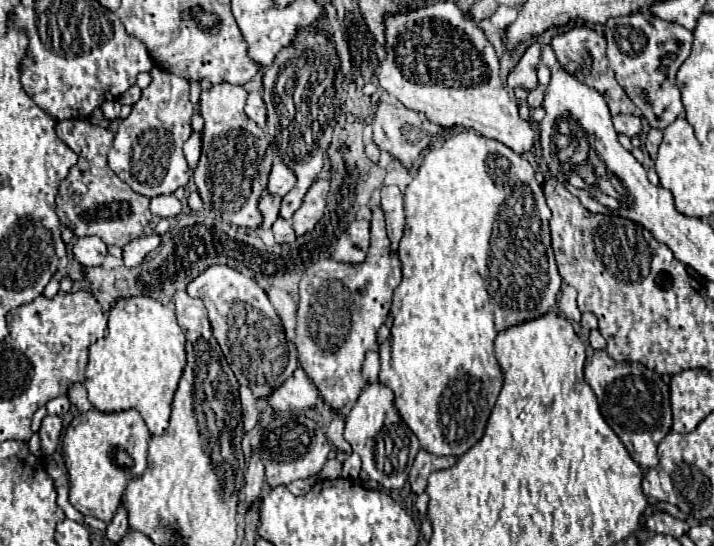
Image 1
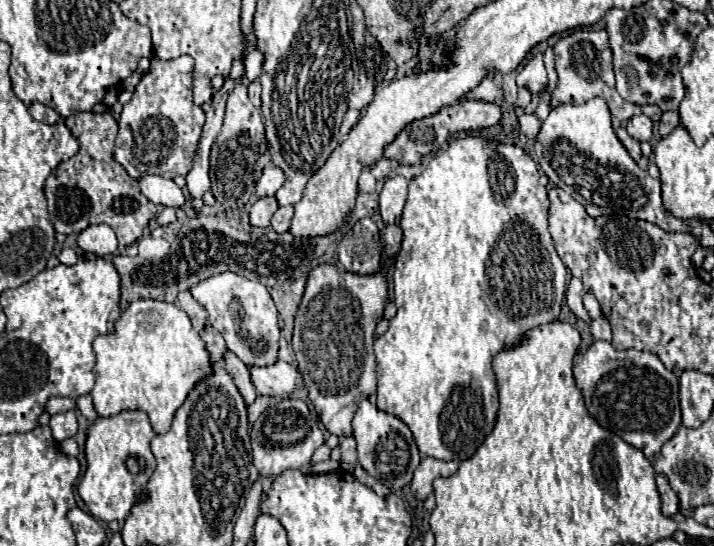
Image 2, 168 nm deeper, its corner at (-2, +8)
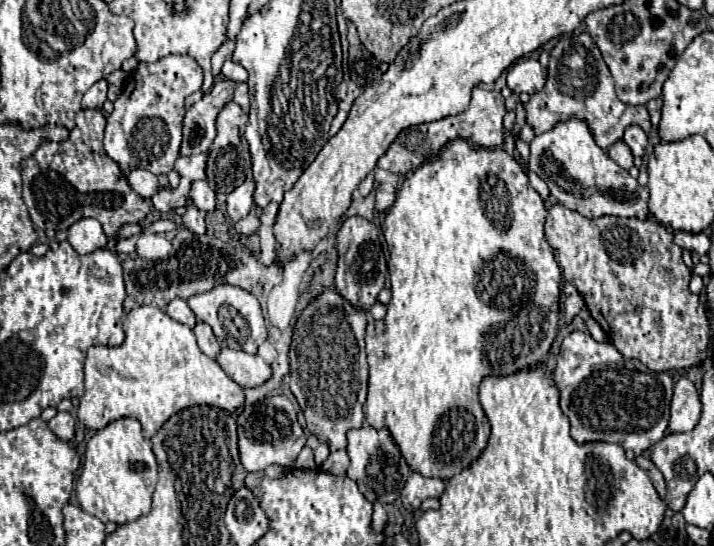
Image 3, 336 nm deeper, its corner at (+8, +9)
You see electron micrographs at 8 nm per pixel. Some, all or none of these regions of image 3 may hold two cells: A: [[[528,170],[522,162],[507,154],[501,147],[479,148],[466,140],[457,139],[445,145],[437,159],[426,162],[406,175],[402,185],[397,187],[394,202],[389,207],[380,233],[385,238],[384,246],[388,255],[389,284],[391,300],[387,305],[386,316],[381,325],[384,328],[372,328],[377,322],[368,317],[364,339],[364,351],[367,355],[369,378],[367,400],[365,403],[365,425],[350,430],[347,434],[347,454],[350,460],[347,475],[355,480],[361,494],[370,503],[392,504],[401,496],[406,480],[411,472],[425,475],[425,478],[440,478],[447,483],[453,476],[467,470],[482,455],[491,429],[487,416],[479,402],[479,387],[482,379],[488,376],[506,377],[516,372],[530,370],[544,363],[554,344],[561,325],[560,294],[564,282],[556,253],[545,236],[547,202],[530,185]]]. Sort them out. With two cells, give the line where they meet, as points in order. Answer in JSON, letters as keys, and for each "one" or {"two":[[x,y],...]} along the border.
{"A":{"two":[[365,423],[375,429],[384,428],[387,431],[411,471]]}}

